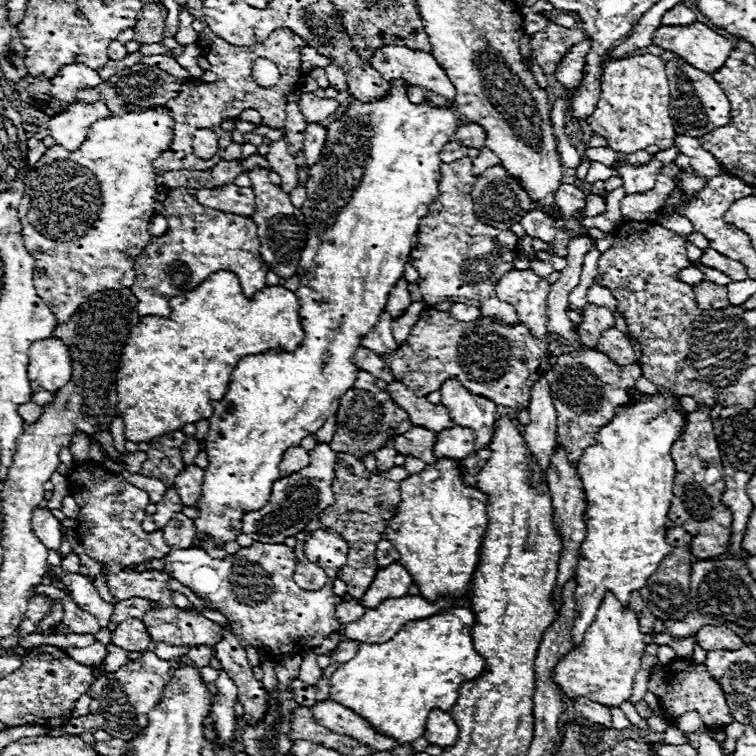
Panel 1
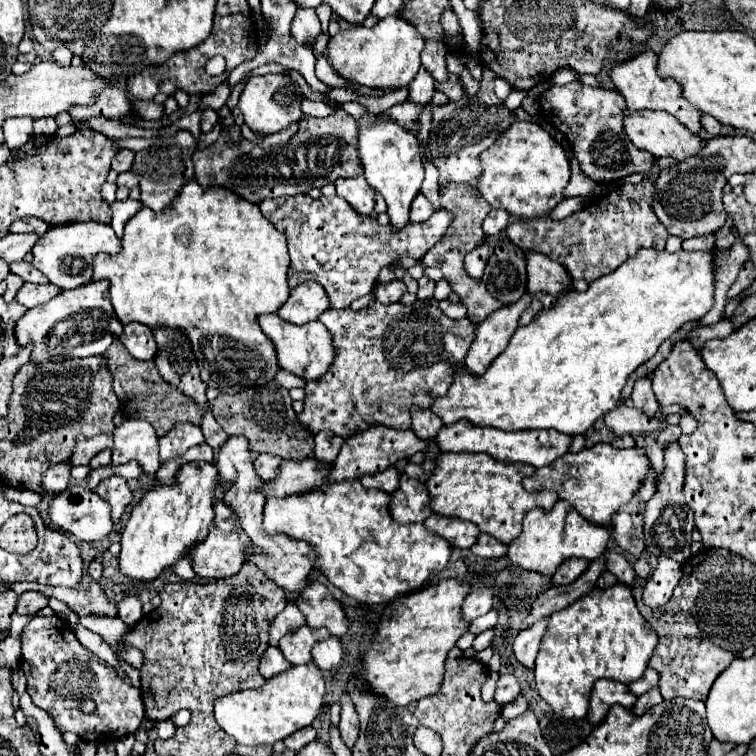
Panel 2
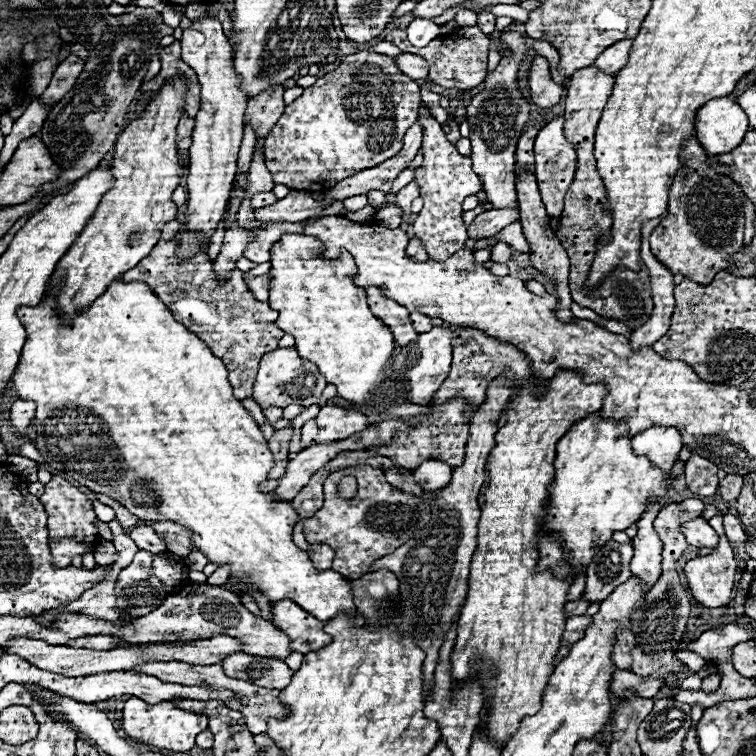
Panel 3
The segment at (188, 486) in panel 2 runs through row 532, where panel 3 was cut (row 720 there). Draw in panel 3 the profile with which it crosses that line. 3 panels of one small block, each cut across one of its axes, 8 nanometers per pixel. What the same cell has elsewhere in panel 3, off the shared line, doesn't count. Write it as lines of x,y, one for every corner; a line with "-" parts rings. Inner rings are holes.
128,698
124,704
124,718
122,718
122,730
128,738
134,742
144,742
156,748
166,748
172,752
188,752
196,744
196,736
208,728
208,720
202,714
192,714
176,708
172,702
160,702
160,704
146,704
140,698

